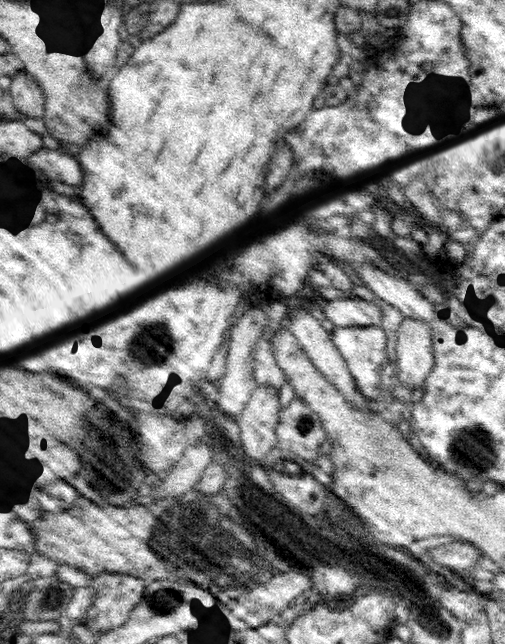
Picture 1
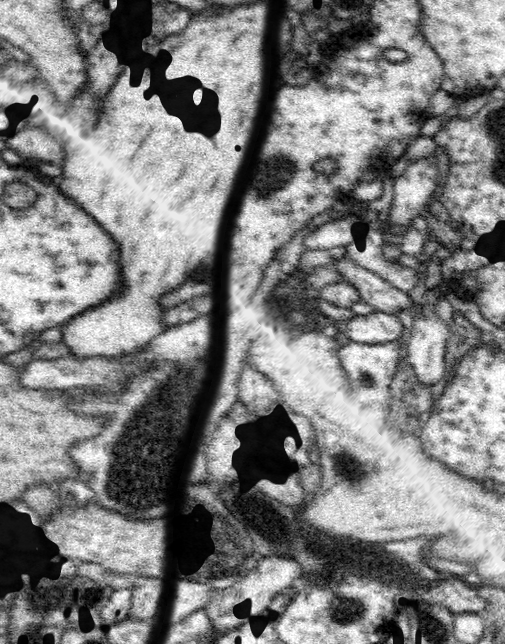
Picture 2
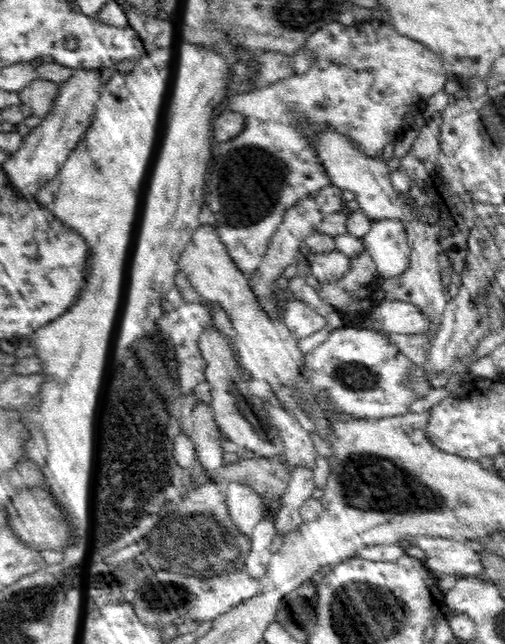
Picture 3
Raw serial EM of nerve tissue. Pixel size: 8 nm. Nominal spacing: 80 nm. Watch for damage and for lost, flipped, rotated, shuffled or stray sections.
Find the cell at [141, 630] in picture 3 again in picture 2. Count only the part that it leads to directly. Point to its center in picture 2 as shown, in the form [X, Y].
[130, 637]

